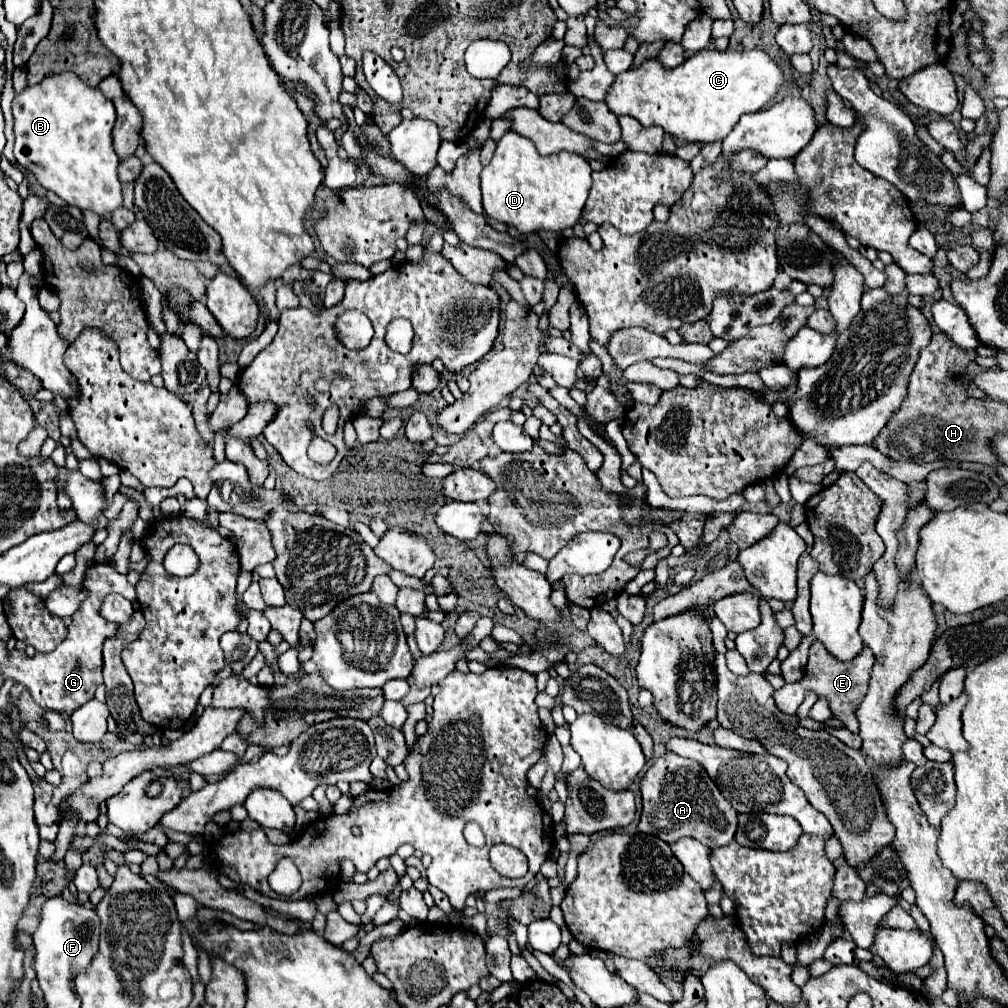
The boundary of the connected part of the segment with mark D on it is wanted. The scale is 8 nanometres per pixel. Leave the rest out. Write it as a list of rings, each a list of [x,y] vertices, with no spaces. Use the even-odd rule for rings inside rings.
[[[507,132],[499,142],[495,156],[481,170],[483,208],[489,218],[517,228],[521,234],[537,230],[561,232],[575,226],[591,188],[591,168],[579,154],[541,156],[529,138]]]

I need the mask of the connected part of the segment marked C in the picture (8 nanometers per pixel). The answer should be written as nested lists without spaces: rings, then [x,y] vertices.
[[[701,50],[677,68],[663,68],[659,60],[647,60],[637,70],[617,76],[607,92],[607,106],[617,114],[629,114],[643,126],[661,126],[687,142],[723,142],[743,114],[759,112],[785,84],[781,66],[763,50]]]

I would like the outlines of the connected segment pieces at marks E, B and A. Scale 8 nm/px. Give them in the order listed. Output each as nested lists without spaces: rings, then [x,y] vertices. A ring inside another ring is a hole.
[[[813,640],[813,644],[809,648],[809,664],[805,668],[805,674],[801,680],[785,684],[783,688],[779,688],[773,698],[779,706],[779,710],[783,710],[785,714],[795,714],[797,708],[801,706],[801,702],[807,698],[809,692],[815,692],[817,698],[825,698],[829,702],[829,708],[833,712],[835,718],[839,718],[851,732],[859,734],[859,720],[857,720],[857,708],[859,702],[863,702],[865,694],[867,694],[867,682],[869,682],[869,670],[875,662],[875,656],[871,654],[869,646],[863,646],[861,654],[855,656],[851,662],[841,662],[835,656],[831,656],[825,646],[819,640]]]
[[[59,74],[45,78],[41,84],[27,86],[13,100],[13,118],[15,118],[15,158],[17,162],[31,170],[37,182],[55,192],[67,204],[77,206],[79,210],[91,210],[97,216],[113,214],[123,206],[121,182],[117,178],[119,156],[113,150],[113,124],[115,124],[115,108],[109,98],[101,94],[99,88],[89,88],[75,74]]]
[[[665,752],[645,772],[641,780],[643,814],[639,832],[655,834],[673,844],[685,836],[699,840],[707,848],[725,846],[733,840],[737,830],[737,810],[723,798],[721,790],[707,776],[703,766],[691,758],[683,758],[673,752]]]

